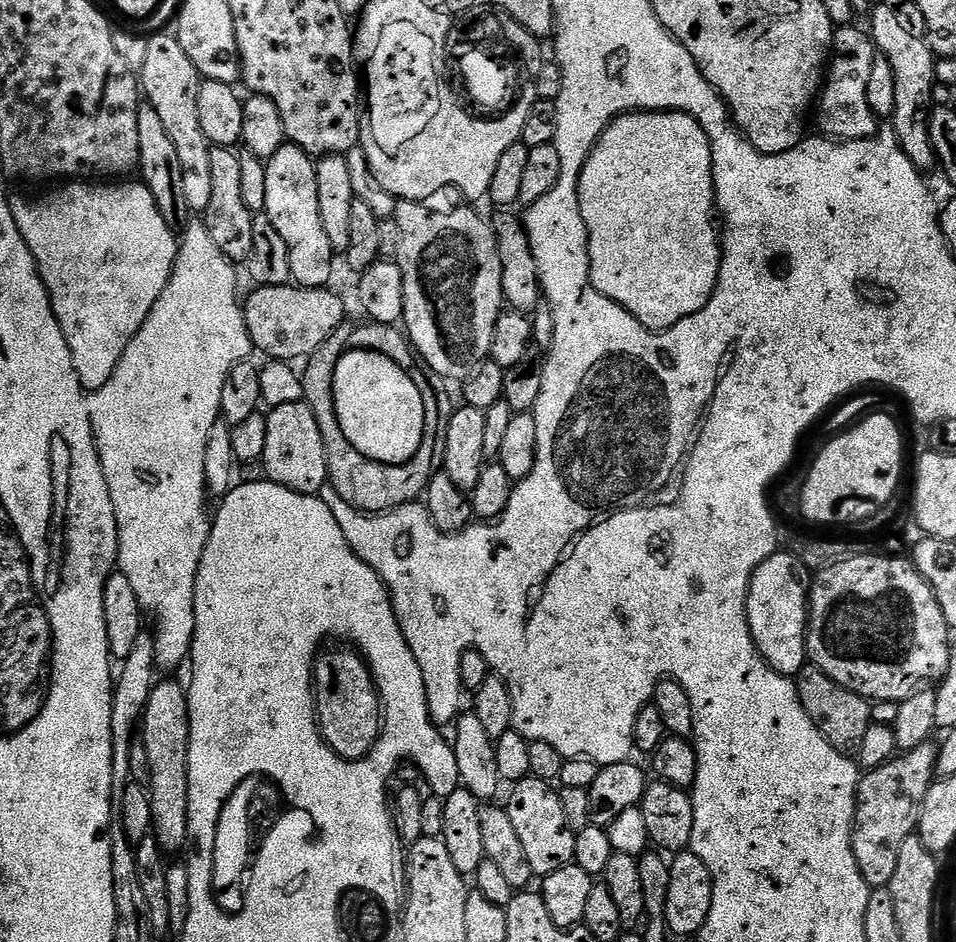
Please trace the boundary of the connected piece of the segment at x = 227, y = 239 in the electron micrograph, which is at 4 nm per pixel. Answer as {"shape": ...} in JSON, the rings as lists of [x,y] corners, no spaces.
{"shape":[[[213,147],[210,154],[210,179],[211,193],[210,206],[202,214],[204,225],[210,230],[210,238],[218,245],[218,250],[226,254],[226,258],[237,266],[247,265],[250,258],[250,250],[254,247],[254,222],[252,217],[254,213],[248,209],[246,202],[242,202],[242,166],[240,165],[240,156],[233,149]]]}

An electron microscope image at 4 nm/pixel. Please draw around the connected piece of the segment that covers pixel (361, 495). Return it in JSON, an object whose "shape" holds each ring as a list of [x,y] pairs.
{"shape":[[[351,323],[341,324],[334,330],[334,334],[330,334],[330,338],[326,338],[326,342],[322,342],[322,346],[318,346],[318,350],[314,350],[306,358],[306,363],[303,365],[305,368],[302,368],[303,403],[310,406],[318,422],[318,430],[322,430],[322,446],[326,446],[328,484],[330,488],[333,488],[331,491],[340,496],[342,502],[346,502],[352,508],[357,508],[359,512],[379,514],[394,510],[403,504],[419,501],[427,493],[429,482],[444,462],[446,434],[443,430],[446,420],[440,414],[434,418],[437,434],[423,437],[424,452],[416,452],[416,456],[410,458],[407,464],[378,464],[363,456],[358,450],[354,450],[346,434],[342,434],[342,426],[336,417],[334,390],[332,389],[334,370],[348,348],[352,330]]]}

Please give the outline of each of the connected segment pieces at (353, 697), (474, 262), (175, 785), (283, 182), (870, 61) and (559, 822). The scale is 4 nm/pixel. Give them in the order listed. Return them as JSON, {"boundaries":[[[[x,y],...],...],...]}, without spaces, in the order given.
{"boundaries":[[[[351,647],[336,648],[333,652],[321,651],[314,661],[314,699],[316,701],[316,722],[320,725],[320,734],[344,760],[363,760],[368,751],[380,737],[382,709],[380,693],[376,690],[376,682],[368,669],[368,662],[359,651]]],[[[415,201],[397,203],[395,222],[400,231],[402,286],[404,287],[403,327],[419,359],[437,377],[449,376],[463,381],[492,354],[494,326],[505,307],[502,290],[502,262],[498,262],[496,233],[491,223],[482,220],[468,208],[450,214],[427,212],[425,205]]],[[[164,680],[152,685],[152,693],[142,717],[142,743],[148,755],[148,769],[152,775],[152,832],[165,853],[176,852],[189,843],[188,835],[188,693],[185,685],[176,680]]],[[[286,142],[266,161],[266,206],[264,212],[274,222],[274,230],[282,234],[286,250],[290,250],[290,270],[292,280],[301,288],[328,288],[332,280],[332,259],[334,253],[326,230],[322,230],[322,214],[318,210],[318,174],[316,160],[299,148],[297,144]]],[[[840,26],[835,29],[826,79],[814,108],[814,120],[824,131],[821,133],[833,140],[865,140],[878,131],[878,117],[874,110],[870,110],[870,102],[866,99],[868,80],[878,53],[871,35],[856,27]]],[[[535,778],[515,781],[511,788],[512,793],[508,796],[506,810],[510,814],[510,822],[514,822],[514,830],[522,841],[522,850],[526,850],[526,859],[530,861],[533,873],[543,878],[554,874],[554,870],[562,870],[562,866],[573,863],[576,833],[570,830],[570,826],[566,826],[566,813],[562,810],[559,791],[549,781]]]]}

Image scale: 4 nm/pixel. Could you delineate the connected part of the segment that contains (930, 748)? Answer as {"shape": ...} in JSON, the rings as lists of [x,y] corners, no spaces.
{"shape":[[[935,743],[919,744],[908,752],[893,756],[881,768],[865,771],[860,777],[860,785],[856,788],[856,823],[852,826],[852,849],[858,870],[862,870],[869,889],[887,888],[894,878],[894,870],[898,866],[898,850],[902,850],[902,842],[906,842],[906,838],[915,833],[916,824],[920,821],[920,807],[937,775],[937,751]]]}

